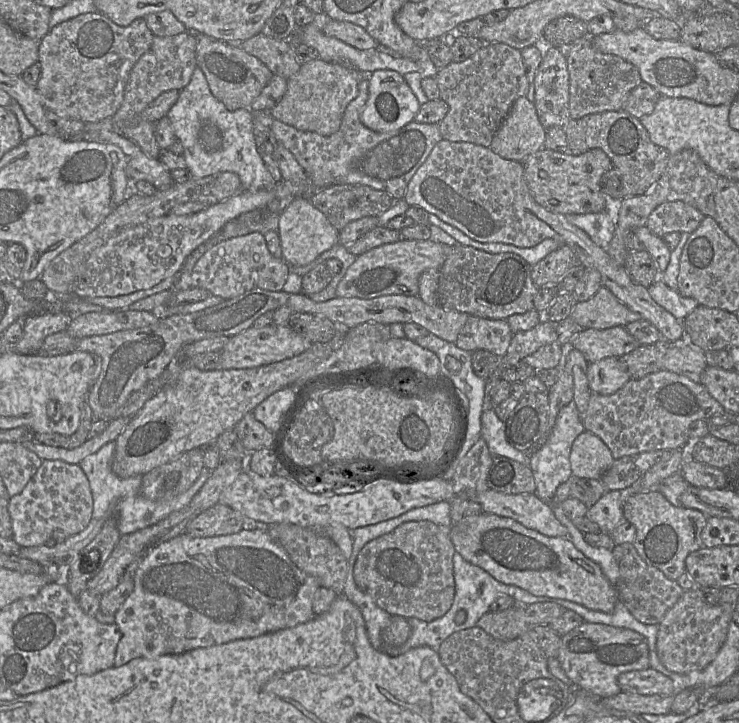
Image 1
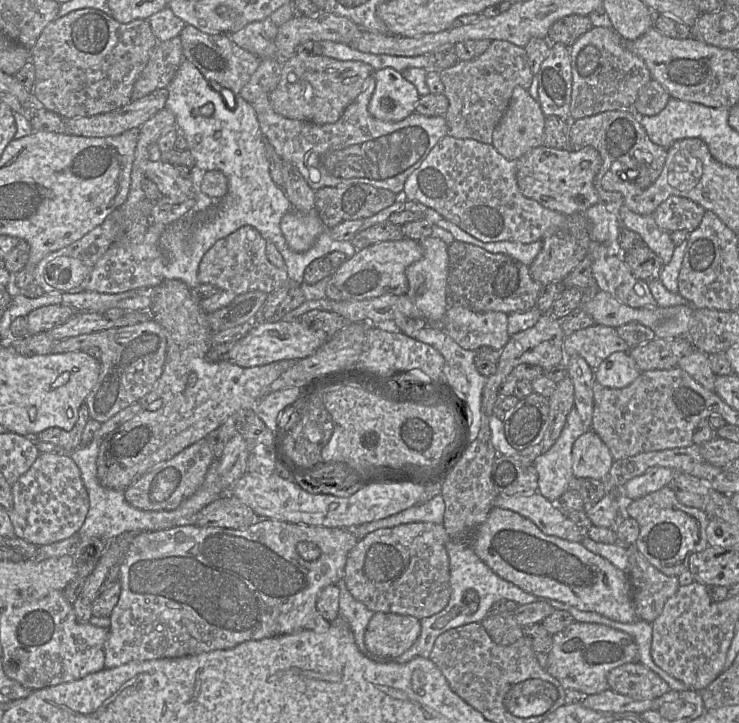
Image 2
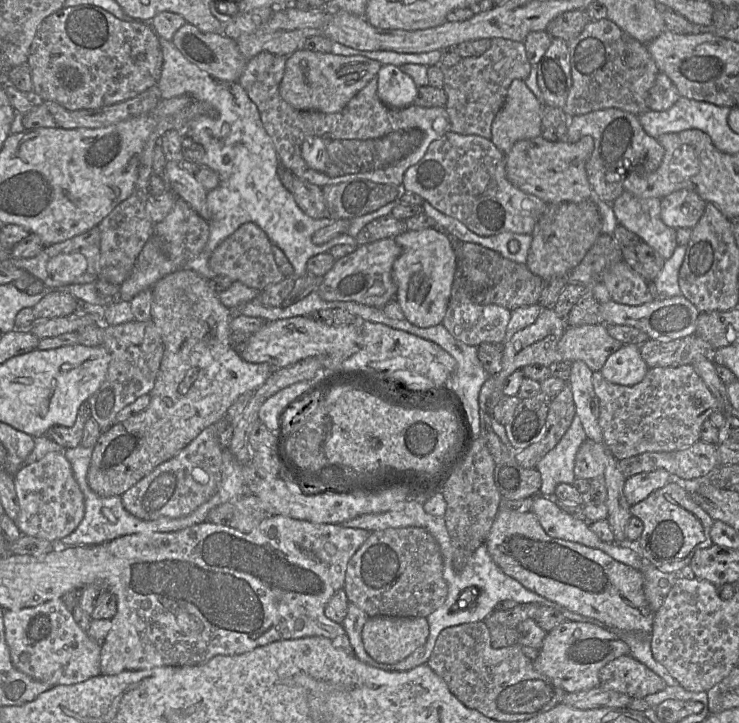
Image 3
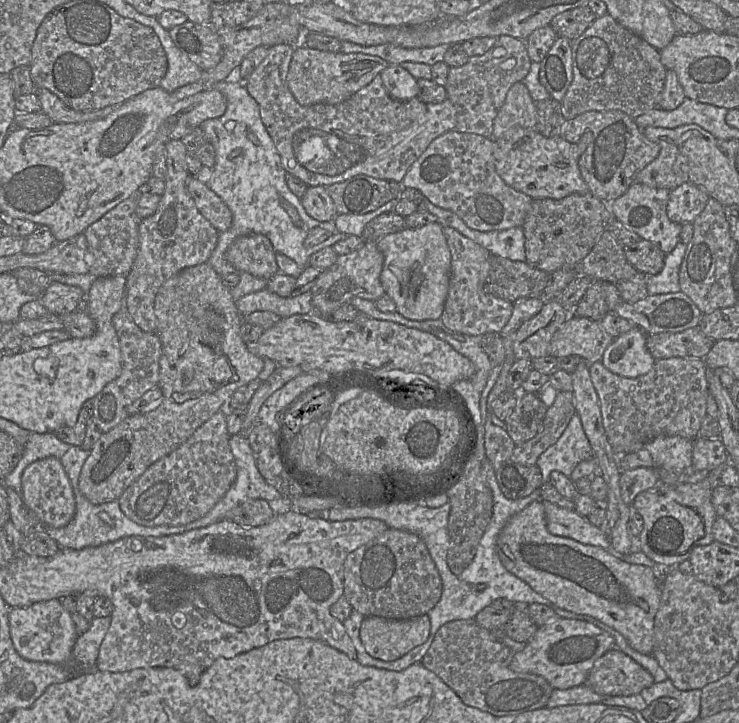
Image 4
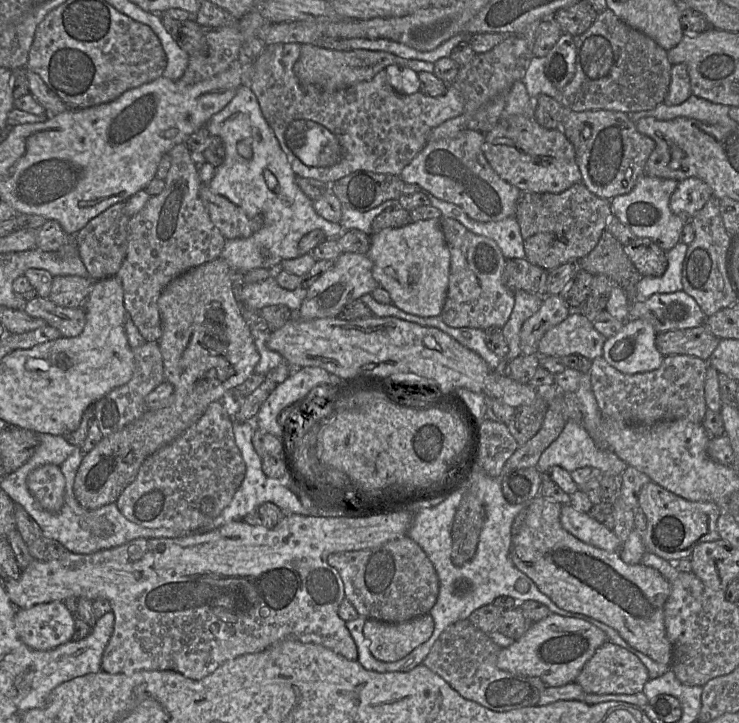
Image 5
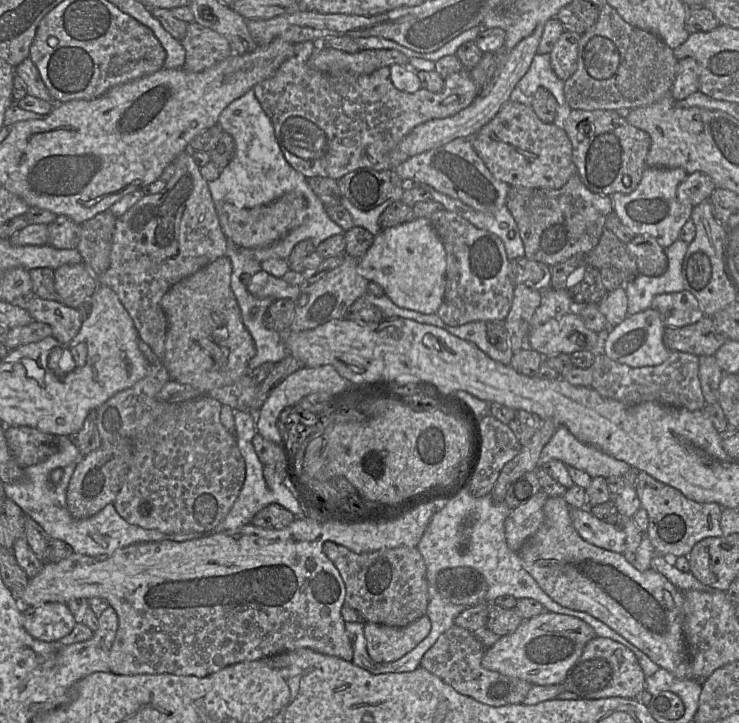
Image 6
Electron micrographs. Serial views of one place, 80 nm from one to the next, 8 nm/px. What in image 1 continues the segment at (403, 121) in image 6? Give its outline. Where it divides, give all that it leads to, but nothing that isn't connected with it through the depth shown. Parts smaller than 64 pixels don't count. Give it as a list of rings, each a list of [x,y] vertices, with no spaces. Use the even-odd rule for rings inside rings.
[[[361,74],[357,96],[347,105],[339,129],[329,136],[301,131],[275,119],[271,132],[277,143],[291,152],[315,188],[359,184],[387,192],[396,201],[402,200],[410,180],[442,139],[439,124],[412,121],[389,132],[370,130],[360,119],[369,94],[368,88],[367,75]]]

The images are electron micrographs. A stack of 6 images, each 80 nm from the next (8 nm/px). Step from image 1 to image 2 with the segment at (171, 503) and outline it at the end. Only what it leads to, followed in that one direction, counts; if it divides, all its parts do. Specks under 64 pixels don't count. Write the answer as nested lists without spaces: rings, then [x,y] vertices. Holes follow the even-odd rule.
[[[93,439],[90,444],[81,445],[69,453],[71,459],[80,469],[83,484],[89,496],[89,511],[82,527],[77,532],[80,538],[96,537],[110,541],[122,533],[131,531],[154,532],[179,526],[194,525],[199,511],[225,494],[218,475],[220,459],[217,459],[209,467],[205,480],[198,491],[184,500],[175,510],[144,511],[137,509],[126,501],[124,490],[106,488],[100,484],[97,477],[97,457],[101,443],[102,439]]]

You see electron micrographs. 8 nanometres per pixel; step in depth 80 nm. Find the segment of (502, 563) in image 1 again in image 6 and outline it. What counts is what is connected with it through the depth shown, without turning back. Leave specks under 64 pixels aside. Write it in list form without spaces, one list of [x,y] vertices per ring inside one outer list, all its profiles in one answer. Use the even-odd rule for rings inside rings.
[[[552,496],[547,499],[542,526],[518,551],[523,568],[556,603],[571,610],[588,613],[605,623],[676,678],[692,679],[682,627],[684,592],[657,571],[639,571],[622,553],[609,551],[585,541],[572,524],[570,508],[563,497]]]

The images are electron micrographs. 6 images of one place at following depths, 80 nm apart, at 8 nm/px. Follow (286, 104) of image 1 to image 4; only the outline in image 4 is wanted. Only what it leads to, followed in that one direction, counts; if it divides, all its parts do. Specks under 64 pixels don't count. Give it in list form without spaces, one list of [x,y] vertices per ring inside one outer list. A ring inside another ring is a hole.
[[[296,45],[288,74],[287,84],[295,100],[303,105],[339,104],[368,85],[389,63],[378,56],[364,53],[326,52]]]

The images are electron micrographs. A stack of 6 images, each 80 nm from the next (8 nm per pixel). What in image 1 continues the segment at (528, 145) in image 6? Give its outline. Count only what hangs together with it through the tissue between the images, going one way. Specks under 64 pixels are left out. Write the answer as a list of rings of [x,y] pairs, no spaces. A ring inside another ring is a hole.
[[[543,147],[527,157],[524,176],[534,200],[547,210],[563,214],[598,213],[607,207],[607,196],[602,192],[602,176],[612,168],[610,158],[601,149],[591,149],[580,155],[558,152]]]

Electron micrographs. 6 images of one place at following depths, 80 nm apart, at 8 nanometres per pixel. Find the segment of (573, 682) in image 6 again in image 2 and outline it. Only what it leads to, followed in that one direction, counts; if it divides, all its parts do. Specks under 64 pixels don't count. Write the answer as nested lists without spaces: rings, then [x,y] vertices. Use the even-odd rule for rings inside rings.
[[[639,662],[613,668],[607,675],[608,689],[634,700],[652,700],[670,690],[669,685],[655,672]]]

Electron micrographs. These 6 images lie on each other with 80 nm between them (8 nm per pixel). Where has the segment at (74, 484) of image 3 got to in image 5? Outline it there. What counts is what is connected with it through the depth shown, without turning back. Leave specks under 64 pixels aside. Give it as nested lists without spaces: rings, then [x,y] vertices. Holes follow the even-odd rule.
[[[44,464],[34,469],[27,477],[27,487],[43,509],[56,513],[63,507],[65,477],[60,466]]]

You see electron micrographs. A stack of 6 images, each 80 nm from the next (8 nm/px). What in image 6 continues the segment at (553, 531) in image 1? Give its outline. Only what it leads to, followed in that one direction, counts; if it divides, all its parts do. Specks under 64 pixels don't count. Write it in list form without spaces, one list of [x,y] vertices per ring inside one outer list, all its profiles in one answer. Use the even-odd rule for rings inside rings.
[[[572,508],[570,515],[574,528],[585,541],[623,554],[626,548],[626,536],[618,524],[609,524],[598,519],[589,508]]]

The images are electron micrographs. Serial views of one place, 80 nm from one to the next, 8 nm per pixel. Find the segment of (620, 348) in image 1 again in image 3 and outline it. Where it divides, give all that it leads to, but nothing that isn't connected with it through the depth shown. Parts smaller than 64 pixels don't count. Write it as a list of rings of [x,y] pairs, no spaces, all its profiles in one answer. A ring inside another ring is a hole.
[[[605,324],[567,326],[558,343],[558,352],[562,360],[582,360],[595,372],[623,345],[609,335]]]

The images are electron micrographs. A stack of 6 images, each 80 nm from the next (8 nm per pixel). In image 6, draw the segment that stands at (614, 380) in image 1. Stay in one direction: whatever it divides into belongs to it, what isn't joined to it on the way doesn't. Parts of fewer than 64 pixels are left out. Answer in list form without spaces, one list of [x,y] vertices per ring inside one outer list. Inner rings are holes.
[[[653,308],[627,316],[623,322],[611,328],[607,335],[602,336],[603,353],[610,359],[633,368],[660,365],[671,354],[663,342],[665,328],[660,313]]]

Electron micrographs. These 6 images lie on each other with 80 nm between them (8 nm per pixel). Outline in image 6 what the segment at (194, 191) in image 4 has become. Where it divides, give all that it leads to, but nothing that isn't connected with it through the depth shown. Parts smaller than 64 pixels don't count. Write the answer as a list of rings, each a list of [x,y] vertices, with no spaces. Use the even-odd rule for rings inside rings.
[[[287,193],[272,203],[254,208],[241,208],[231,203],[217,203],[216,212],[227,239],[239,247],[255,249],[275,243],[300,226],[306,219],[307,206],[302,197],[295,193]]]

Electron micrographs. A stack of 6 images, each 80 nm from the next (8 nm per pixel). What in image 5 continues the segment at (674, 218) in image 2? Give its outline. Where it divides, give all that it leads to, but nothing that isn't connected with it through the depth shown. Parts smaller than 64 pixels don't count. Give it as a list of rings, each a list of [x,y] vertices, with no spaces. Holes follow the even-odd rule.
[[[696,177],[680,181],[670,197],[670,209],[679,216],[691,219],[712,197],[712,190]]]

